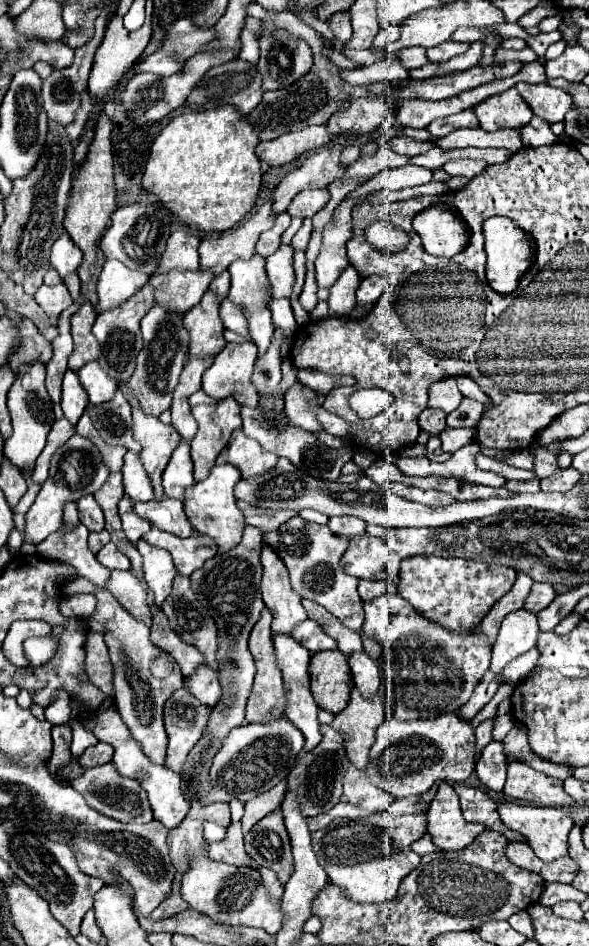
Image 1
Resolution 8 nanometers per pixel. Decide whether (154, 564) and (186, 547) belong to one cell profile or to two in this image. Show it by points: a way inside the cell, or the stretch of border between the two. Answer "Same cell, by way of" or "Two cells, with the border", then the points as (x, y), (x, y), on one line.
Two cells, with the border (142, 539), (151, 544), (151, 546), (155, 546), (155, 548), (169, 552), (173, 557), (178, 575)

